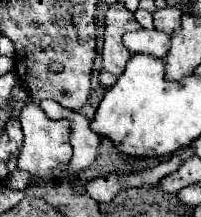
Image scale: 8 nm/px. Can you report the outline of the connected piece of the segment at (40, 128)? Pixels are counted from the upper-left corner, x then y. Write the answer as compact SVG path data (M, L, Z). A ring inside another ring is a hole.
M27 104L25 108L21 108L19 122L21 122L21 128L25 134L25 142L17 156L17 168L21 168L23 172L33 176L29 184L45 184L45 182L53 180L55 168L69 164L69 160L71 160L69 122L67 120L57 120L57 122L49 120L37 104Z

